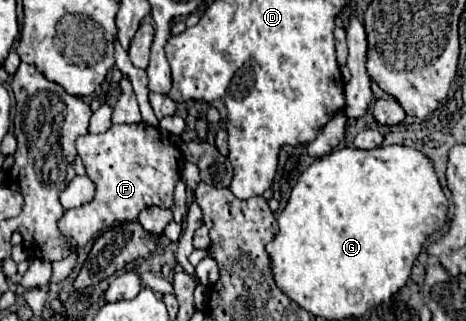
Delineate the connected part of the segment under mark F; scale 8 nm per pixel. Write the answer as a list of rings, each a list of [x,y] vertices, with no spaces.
[[[134,123],[134,125],[112,125],[106,133],[88,133],[76,139],[76,149],[80,159],[84,161],[86,175],[96,187],[94,199],[90,203],[84,203],[76,209],[66,209],[64,215],[58,221],[58,229],[64,233],[68,247],[72,253],[78,253],[84,249],[86,243],[94,241],[104,229],[116,225],[116,223],[128,223],[136,221],[140,211],[148,207],[162,207],[162,209],[174,209],[174,187],[180,181],[182,167],[184,167],[184,155],[176,141],[172,141],[168,135],[162,135],[158,127],[146,125],[146,123]]]

